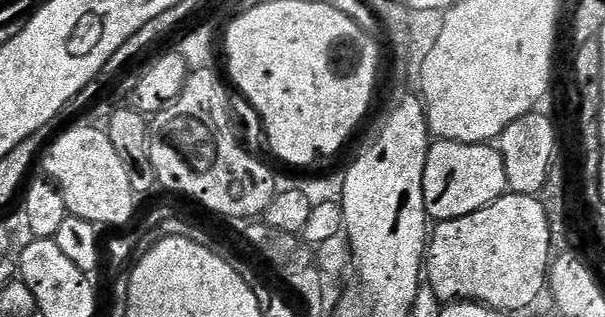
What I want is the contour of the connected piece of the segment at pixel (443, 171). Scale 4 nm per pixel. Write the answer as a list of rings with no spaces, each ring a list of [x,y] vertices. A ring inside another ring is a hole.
[[[443,140],[429,145],[422,176],[422,192],[429,219],[445,222],[458,216],[470,216],[470,212],[486,208],[486,204],[501,198],[507,190],[506,164],[495,145]]]

